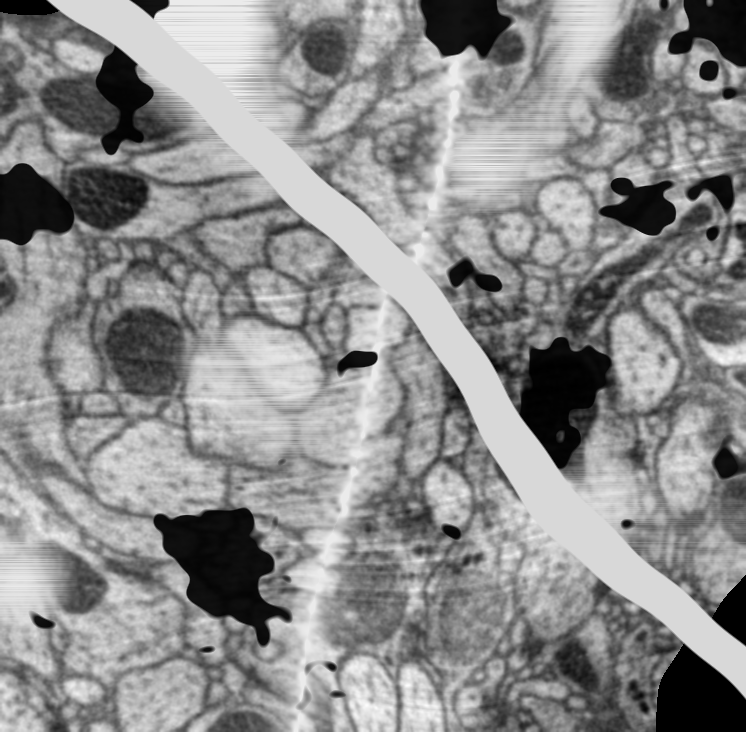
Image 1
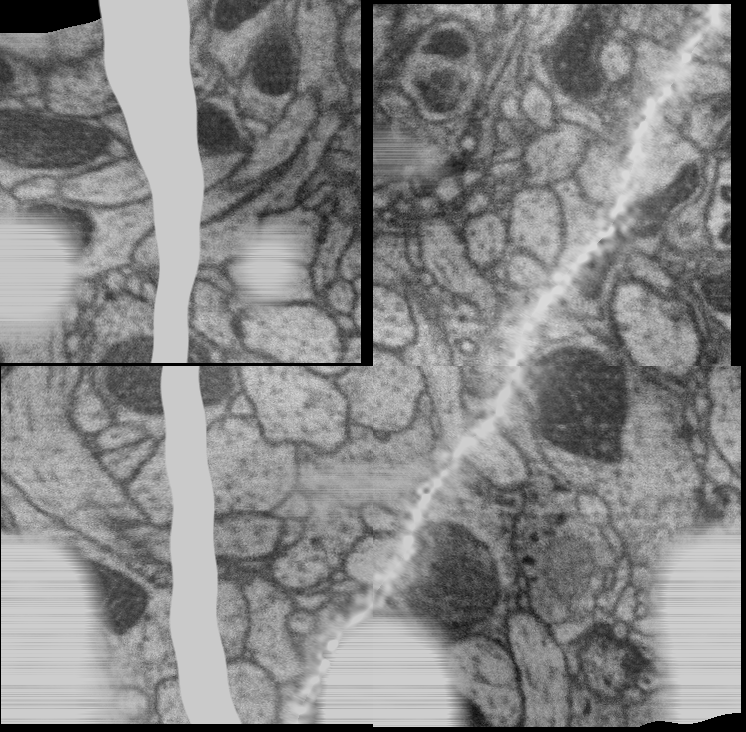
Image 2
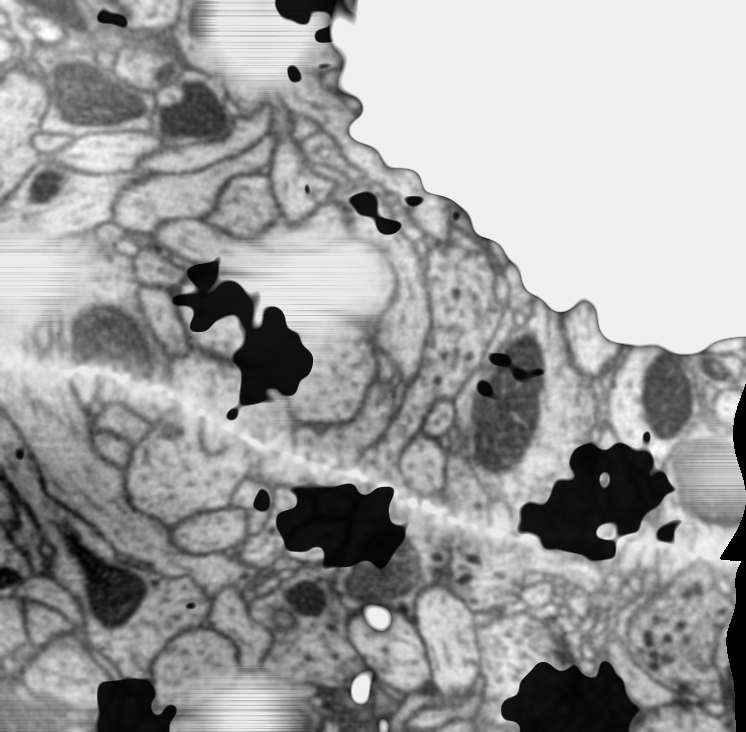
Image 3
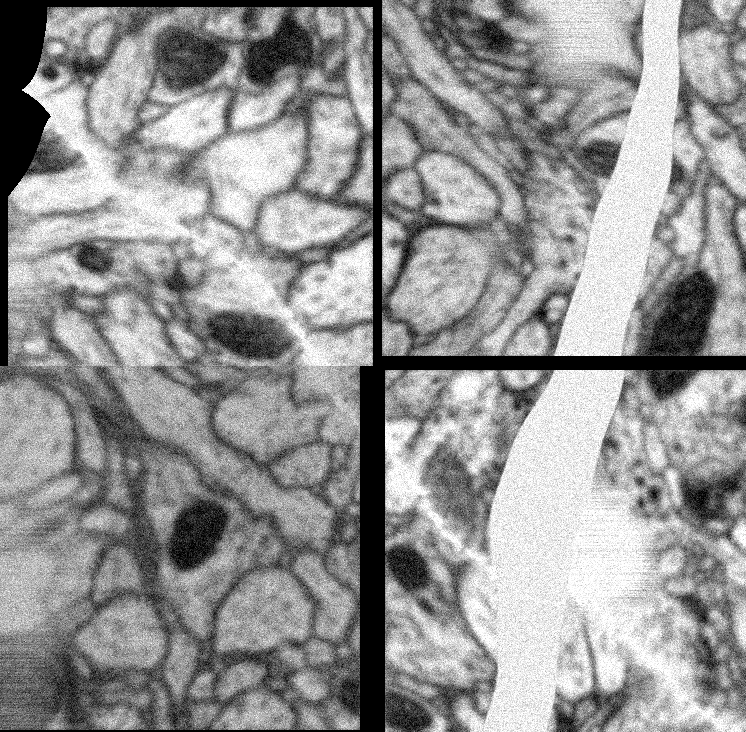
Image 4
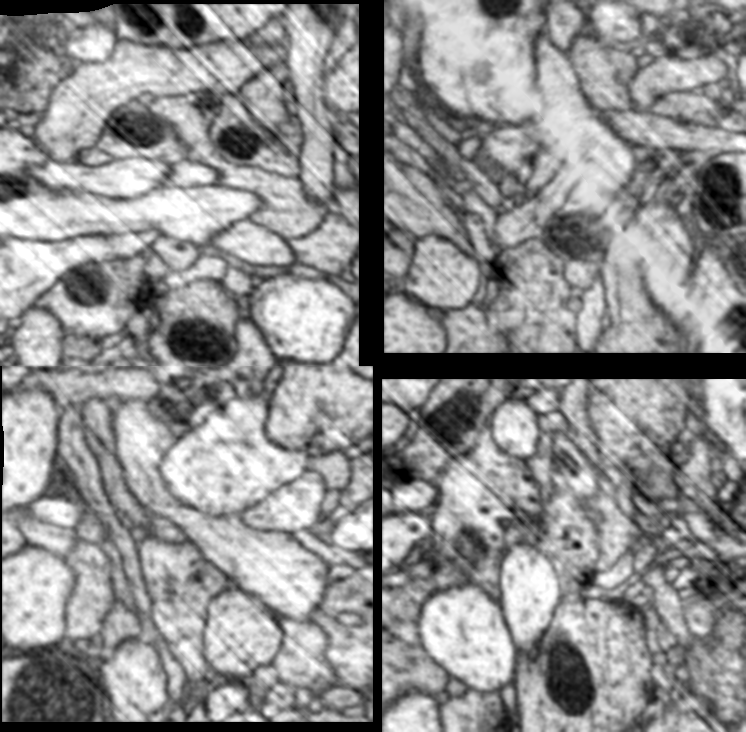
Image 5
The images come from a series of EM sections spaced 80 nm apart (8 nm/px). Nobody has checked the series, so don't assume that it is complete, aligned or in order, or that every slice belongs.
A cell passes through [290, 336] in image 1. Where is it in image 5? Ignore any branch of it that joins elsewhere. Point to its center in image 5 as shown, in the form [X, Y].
[309, 320]

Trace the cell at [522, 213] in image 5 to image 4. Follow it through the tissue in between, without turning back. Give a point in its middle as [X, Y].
[614, 94]

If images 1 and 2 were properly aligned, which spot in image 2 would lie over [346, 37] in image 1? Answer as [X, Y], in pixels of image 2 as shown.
[287, 49]

